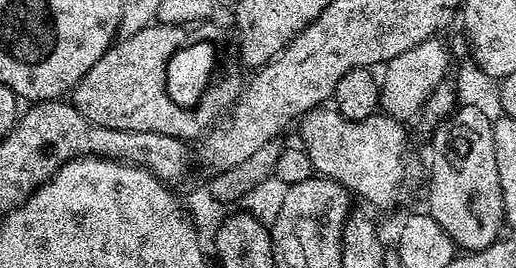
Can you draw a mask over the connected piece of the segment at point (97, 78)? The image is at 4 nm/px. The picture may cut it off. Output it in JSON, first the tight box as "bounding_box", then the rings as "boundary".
{"bounding_box":[71,24,177,132],"boundary":[[[164,24],[148,26],[143,28],[143,32],[135,32],[135,36],[114,41],[104,56],[91,68],[91,72],[87,72],[87,76],[83,76],[83,80],[79,80],[79,84],[73,87],[71,91],[73,107],[83,112],[87,120],[103,128],[161,132],[164,120],[175,124],[177,112],[169,106],[169,102],[161,102],[161,78],[163,78],[163,68],[165,68],[167,44],[169,44],[169,26]]]}

